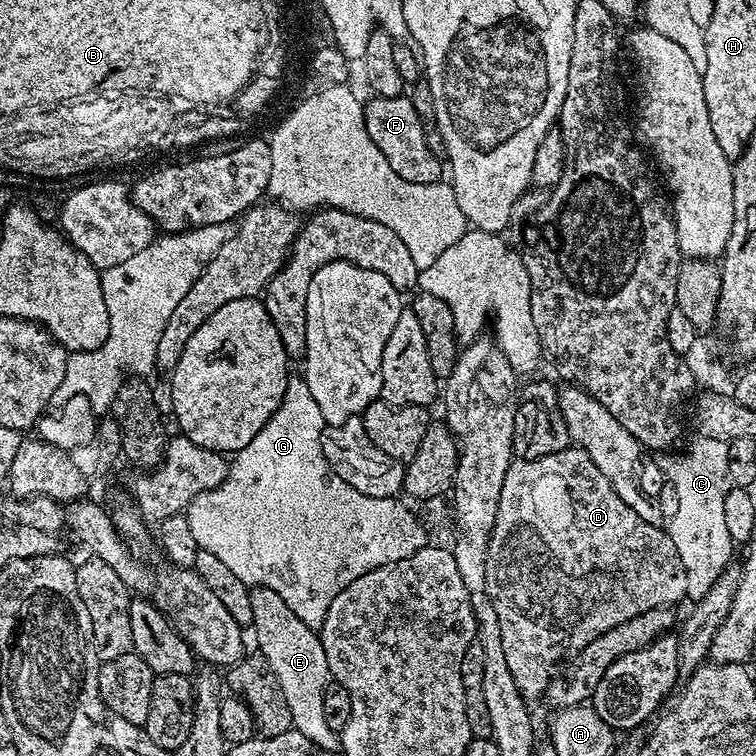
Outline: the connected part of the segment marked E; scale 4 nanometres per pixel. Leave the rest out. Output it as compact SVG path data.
M269 588L251 589L254 618L251 631L256 631L256 644L259 655L266 658L270 670L274 670L274 678L278 678L278 686L282 686L282 695L286 697L286 706L290 706L292 726L298 729L310 741L313 749L321 748L324 752L341 751L340 733L330 730L326 723L322 702L326 698L326 690L330 683L326 650L322 650L322 642L317 629L308 628L278 594Z

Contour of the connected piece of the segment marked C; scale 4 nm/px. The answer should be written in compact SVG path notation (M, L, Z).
M700 436L685 452L668 454L662 467L670 492L676 495L676 509L666 520L668 537L682 558L686 570L687 599L695 602L706 598L723 572L729 571L734 543L726 530L725 501L730 487L728 478L729 441Z

